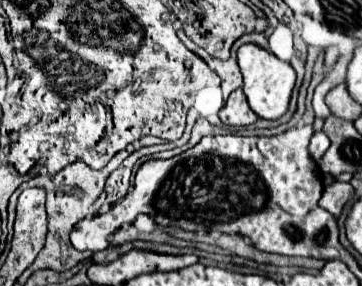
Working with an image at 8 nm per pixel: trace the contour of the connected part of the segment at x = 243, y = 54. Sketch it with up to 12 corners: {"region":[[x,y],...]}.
{"region":[[257,44],[237,50],[243,92],[265,120],[287,112],[295,70]]}

